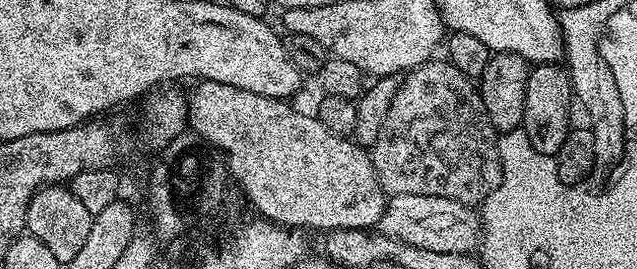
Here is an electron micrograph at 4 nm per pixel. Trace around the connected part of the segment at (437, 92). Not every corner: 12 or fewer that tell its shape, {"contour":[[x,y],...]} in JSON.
{"contour":[[448,60],[402,80],[371,146],[386,194],[477,207],[499,134]]}

